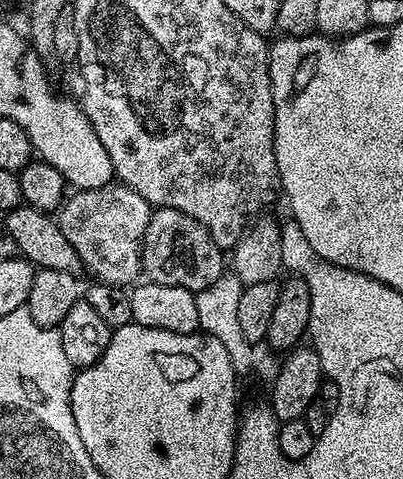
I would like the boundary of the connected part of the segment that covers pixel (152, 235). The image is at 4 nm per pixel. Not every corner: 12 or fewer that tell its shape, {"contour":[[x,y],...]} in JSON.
{"contour":[[159,208],[142,273],[192,292],[225,273],[224,251],[185,212]]}

